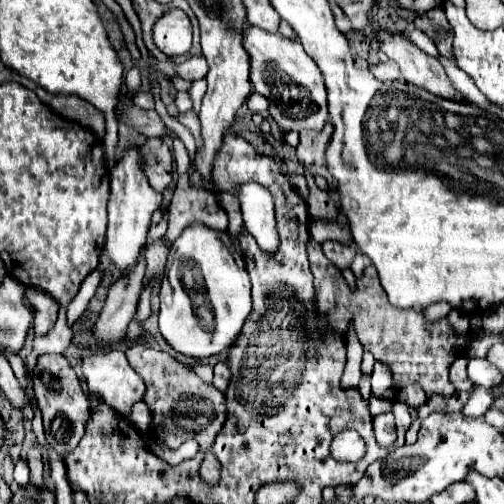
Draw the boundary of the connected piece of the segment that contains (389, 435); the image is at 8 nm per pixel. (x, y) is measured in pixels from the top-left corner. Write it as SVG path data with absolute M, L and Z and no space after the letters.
M381 413L373 419L374 435L380 446L388 447L396 440L396 426L393 413Z

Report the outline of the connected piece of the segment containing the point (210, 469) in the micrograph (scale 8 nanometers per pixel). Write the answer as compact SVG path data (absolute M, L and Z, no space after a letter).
M207 451L207 453L205 453L205 459L203 459L201 467L199 467L199 475L201 475L203 483L205 483L207 487L215 485L215 483L219 481L219 473L221 473L221 467L219 467L217 457Z

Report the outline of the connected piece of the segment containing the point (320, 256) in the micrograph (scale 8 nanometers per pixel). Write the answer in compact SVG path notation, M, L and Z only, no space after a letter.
M311 241L309 245L309 261L311 271L315 277L315 291L317 291L317 307L323 319L319 327L331 327L337 333L347 333L349 321L355 325L355 333L363 347L375 355L377 361L385 361L393 369L393 377L399 383L417 381L425 389L427 397L433 393L449 397L455 393L455 387L449 381L449 365L455 359L455 353L463 353L459 345L455 345L455 333L447 319L441 321L425 321L421 311L417 309L399 309L387 301L375 267L367 263L365 273L357 279L357 291L351 291L345 283L341 271L325 257L321 245Z

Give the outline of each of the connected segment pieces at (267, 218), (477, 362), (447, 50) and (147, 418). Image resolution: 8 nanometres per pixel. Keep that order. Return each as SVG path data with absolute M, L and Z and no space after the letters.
M247 183L239 195L243 221L249 233L257 239L259 247L265 253L275 253L277 249L277 229L275 229L275 211L273 197L257 183Z
M471 357L467 363L467 375L473 383L491 389L495 385L499 385L503 381L503 375L497 367L493 367L487 359L479 359L479 357Z
M435 9L435 13L427 13L427 17L417 17L415 27L431 35L431 39L437 41L439 53L447 59L453 59L453 33L451 25L443 13L443 9Z
M139 401L133 405L133 413L131 413L131 423L141 431L141 433L147 433L149 427L151 427L151 421L153 421L153 413L151 409L147 407L147 403Z

